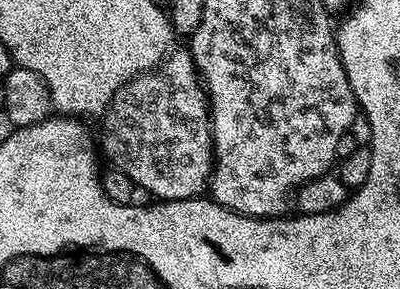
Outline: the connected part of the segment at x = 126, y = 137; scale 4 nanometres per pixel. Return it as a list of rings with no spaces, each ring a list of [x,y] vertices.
[[[176,47],[167,53],[165,59],[155,68],[148,68],[140,76],[135,76],[127,84],[115,89],[113,98],[109,102],[106,112],[101,117],[103,123],[103,152],[111,159],[110,163],[114,167],[120,168],[135,184],[136,189],[152,192],[152,197],[164,200],[193,200],[200,195],[199,192],[208,187],[211,178],[211,166],[213,163],[213,149],[211,146],[211,109],[207,107],[207,94],[203,87],[203,81],[199,79],[199,72],[195,68],[195,63],[190,51],[186,47]]]

